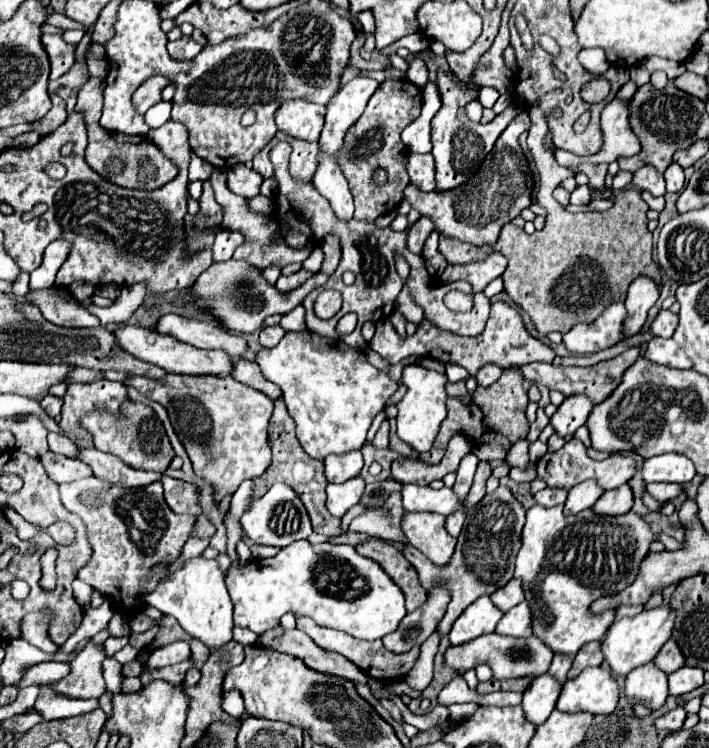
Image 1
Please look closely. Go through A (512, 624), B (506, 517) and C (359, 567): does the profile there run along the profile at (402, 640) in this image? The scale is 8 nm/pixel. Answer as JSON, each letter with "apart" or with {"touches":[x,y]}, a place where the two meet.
{"A":"apart","B":{"touches":[446,606]},"C":{"touches":[396,628]}}

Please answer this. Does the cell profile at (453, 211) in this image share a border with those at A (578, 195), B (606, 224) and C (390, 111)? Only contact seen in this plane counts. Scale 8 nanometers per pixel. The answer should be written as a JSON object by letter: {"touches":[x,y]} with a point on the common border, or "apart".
{"A":"apart","B":{"touches":[476,244]},"C":{"touches":[404,190]}}

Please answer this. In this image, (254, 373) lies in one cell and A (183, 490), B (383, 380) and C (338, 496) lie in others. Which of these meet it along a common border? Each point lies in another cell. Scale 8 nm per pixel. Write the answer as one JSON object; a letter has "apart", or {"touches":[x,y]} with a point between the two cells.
{"A":"apart","B":{"touches":[268,378]},"C":"apart"}

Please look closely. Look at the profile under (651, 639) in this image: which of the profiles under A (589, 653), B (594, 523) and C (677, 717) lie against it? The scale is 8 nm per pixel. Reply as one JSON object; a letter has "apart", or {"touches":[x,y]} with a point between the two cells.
{"A":{"touches":[601,650]},"B":{"touches":[606,632]},"C":"apart"}

